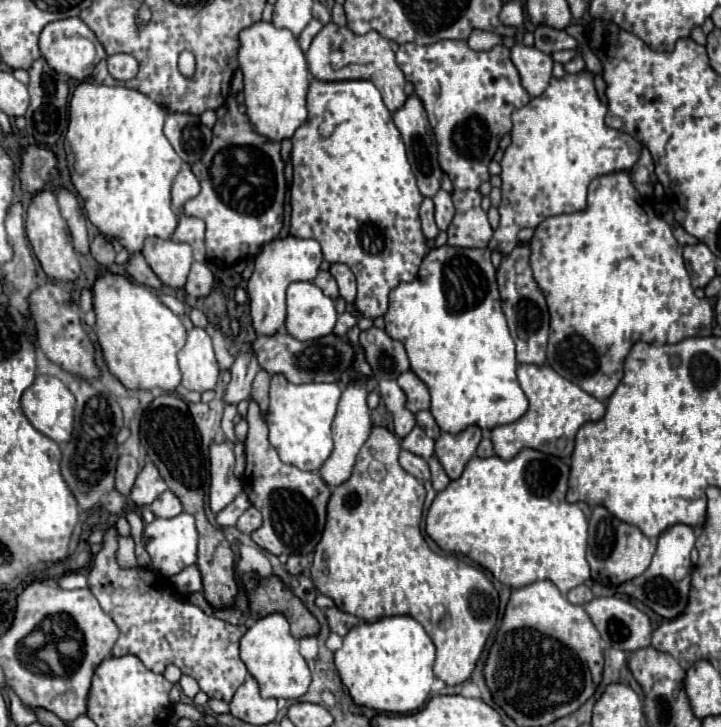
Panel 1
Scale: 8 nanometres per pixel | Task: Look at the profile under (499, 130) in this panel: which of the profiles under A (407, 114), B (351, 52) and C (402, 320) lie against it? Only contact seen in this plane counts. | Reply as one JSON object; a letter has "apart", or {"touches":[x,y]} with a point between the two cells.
{"A":{"touches":[432,130]},"B":{"touches":[400,68]},"C":{"touches":[466,247]}}

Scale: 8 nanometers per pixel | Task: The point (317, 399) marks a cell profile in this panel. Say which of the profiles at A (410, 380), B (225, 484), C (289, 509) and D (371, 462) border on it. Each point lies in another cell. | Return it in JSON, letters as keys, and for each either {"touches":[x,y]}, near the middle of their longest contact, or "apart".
{"A":"apart","B":"apart","C":{"touches":[278,453]},"D":"apart"}

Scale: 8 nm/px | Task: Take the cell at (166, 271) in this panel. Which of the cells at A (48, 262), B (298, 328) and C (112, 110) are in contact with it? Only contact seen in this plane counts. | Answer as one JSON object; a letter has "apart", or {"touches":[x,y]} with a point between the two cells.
{"A":"apart","B":"apart","C":{"touches":[153,236]}}

